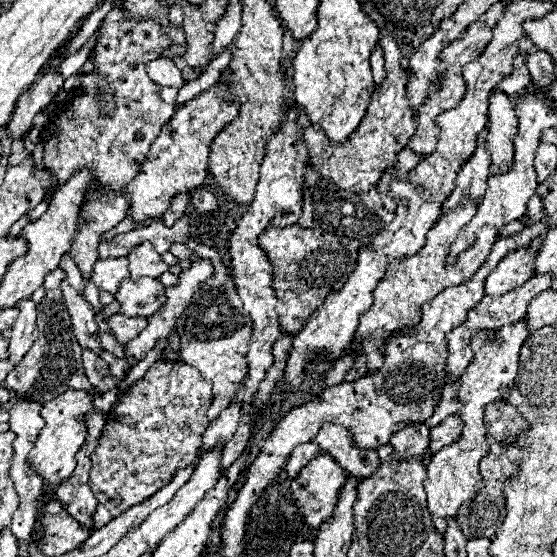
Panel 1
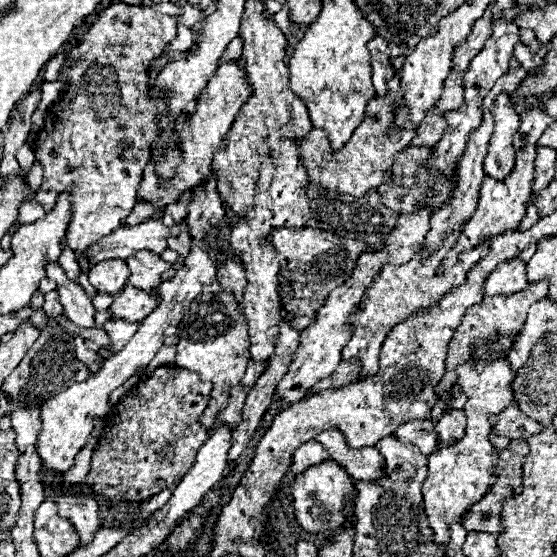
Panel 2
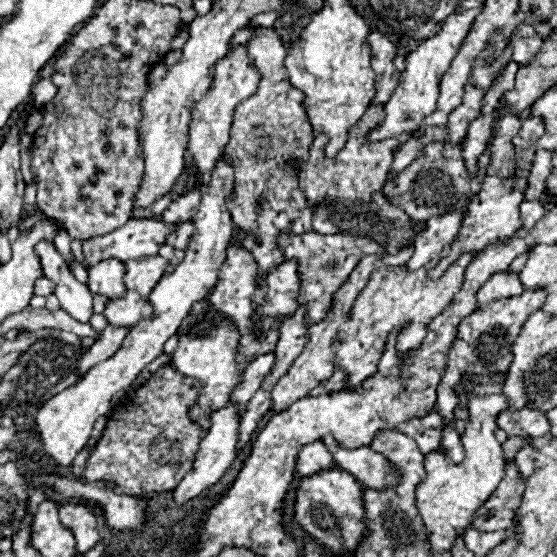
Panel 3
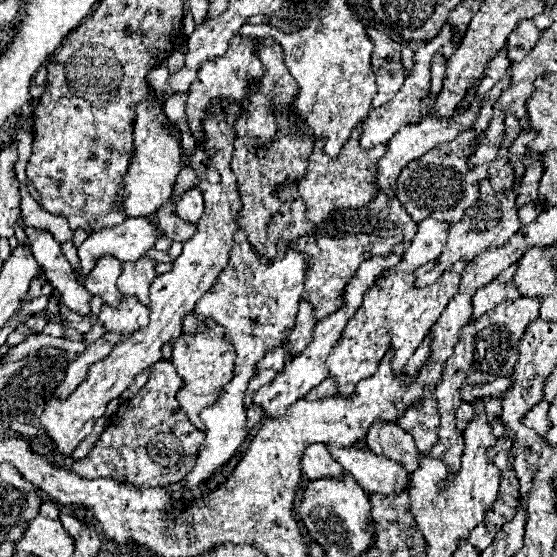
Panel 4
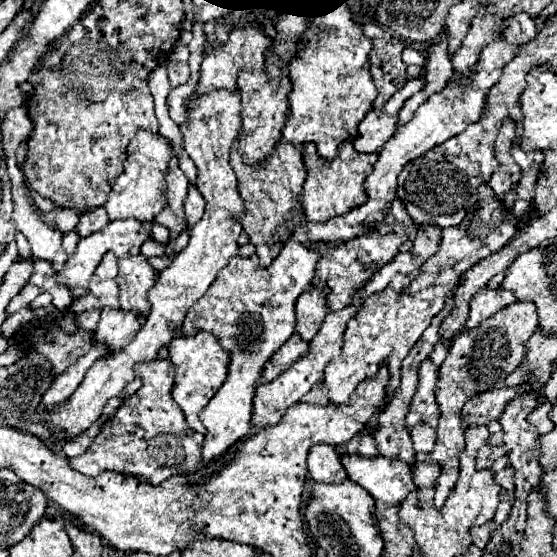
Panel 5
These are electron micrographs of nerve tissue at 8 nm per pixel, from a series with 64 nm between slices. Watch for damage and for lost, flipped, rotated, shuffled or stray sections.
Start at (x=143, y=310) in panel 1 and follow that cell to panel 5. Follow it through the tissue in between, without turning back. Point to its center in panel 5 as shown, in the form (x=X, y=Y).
(x=116, y=327)

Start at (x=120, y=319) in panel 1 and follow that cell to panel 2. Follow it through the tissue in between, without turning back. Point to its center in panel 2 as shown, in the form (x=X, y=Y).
(x=120, y=331)

